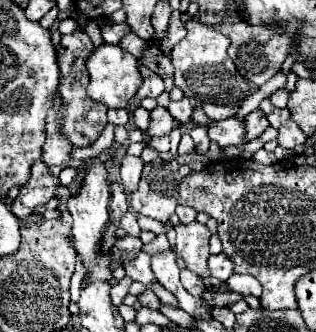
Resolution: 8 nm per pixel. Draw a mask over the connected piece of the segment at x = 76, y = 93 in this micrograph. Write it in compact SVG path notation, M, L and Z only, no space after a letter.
M79 28L75 34L63 36L61 38L61 50L57 50L57 62L59 62L59 94L65 102L65 110L61 110L61 134L65 134L65 138L71 142L71 146L75 148L85 148L91 146L103 132L103 128L107 126L107 106L101 102L93 102L87 96L87 82L89 82L89 74L85 68L85 60L89 58L89 54L95 50L93 42L89 40L89 36Z

